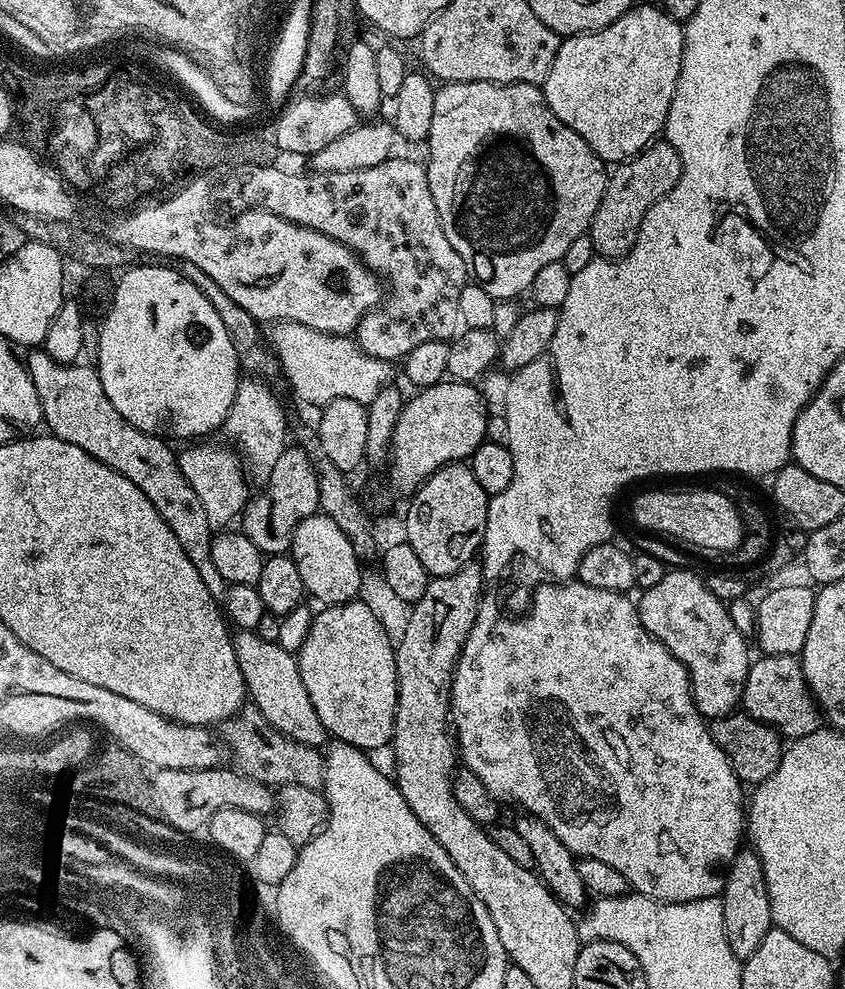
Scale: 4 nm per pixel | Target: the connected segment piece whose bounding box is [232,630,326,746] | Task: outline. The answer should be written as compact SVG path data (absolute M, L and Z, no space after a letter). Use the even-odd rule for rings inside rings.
M254 630L237 631L232 636L232 645L238 670L242 670L246 696L251 707L260 711L266 722L270 722L270 726L274 726L274 730L282 735L297 740L300 744L323 745L326 733L322 718L318 718L318 710L314 710L314 702L310 702L310 694L306 694L306 685L302 682L296 656L278 643L266 642Z

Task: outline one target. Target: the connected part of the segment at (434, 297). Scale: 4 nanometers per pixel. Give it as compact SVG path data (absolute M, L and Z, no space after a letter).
M393 158L382 162L378 166L370 166L370 170L346 170L346 174L326 174L325 172L313 171L305 171L306 173L288 173L276 167L257 168L255 166L248 166L240 170L240 173L236 176L236 192L240 195L240 200L244 203L244 206L248 208L263 208L266 212L273 212L282 218L286 218L292 224L306 226L310 230L318 230L322 234L326 234L330 238L342 242L347 248L357 253L360 259L364 261L364 265L371 272L376 273L386 285L386 302L381 303L379 306L373 308L372 311L367 312L360 320L360 324L354 333L356 343L359 344L361 350L367 356L382 358L389 362L400 362L410 354L410 350L414 350L414 346L422 346L422 342L434 342L435 340L451 341L457 335L458 325L460 324L458 294L462 294L462 286L469 283L470 273L467 266L462 262L458 250L454 250L454 246L450 246L450 241L446 238L446 234L442 230L442 222L438 218L438 206L434 206L434 194L430 194L428 169L421 161L419 164L416 160L399 160L399 158Z

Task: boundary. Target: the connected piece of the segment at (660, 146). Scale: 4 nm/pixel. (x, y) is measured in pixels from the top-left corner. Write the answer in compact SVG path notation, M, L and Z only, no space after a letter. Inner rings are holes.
M663 138L643 148L631 160L617 163L611 169L602 202L598 202L598 210L592 219L590 235L596 256L605 260L618 260L625 256L638 238L638 230L642 226L642 218L646 218L646 210L650 210L654 202L674 190L674 186L678 186L681 174L682 158L678 150L674 150L674 146L670 146Z

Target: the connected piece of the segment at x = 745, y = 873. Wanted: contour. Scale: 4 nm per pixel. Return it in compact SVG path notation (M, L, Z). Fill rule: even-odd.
M744 846L736 853L720 901L722 922L726 926L726 942L730 942L730 950L734 950L741 962L746 961L750 954L754 954L754 950L758 950L758 946L762 946L762 938L766 938L768 931L774 927L766 874L762 870L762 862L756 857L755 848Z

